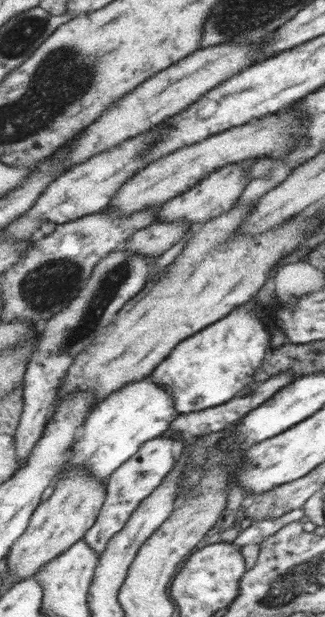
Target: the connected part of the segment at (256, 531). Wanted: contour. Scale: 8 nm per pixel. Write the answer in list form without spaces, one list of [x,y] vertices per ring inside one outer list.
[[[301,508],[282,514],[281,517],[252,522],[244,530],[239,532],[235,539],[232,540],[232,543],[239,548],[246,544],[258,545],[264,538],[277,532],[279,527],[285,526],[288,522],[302,521],[303,517],[304,512]]]

